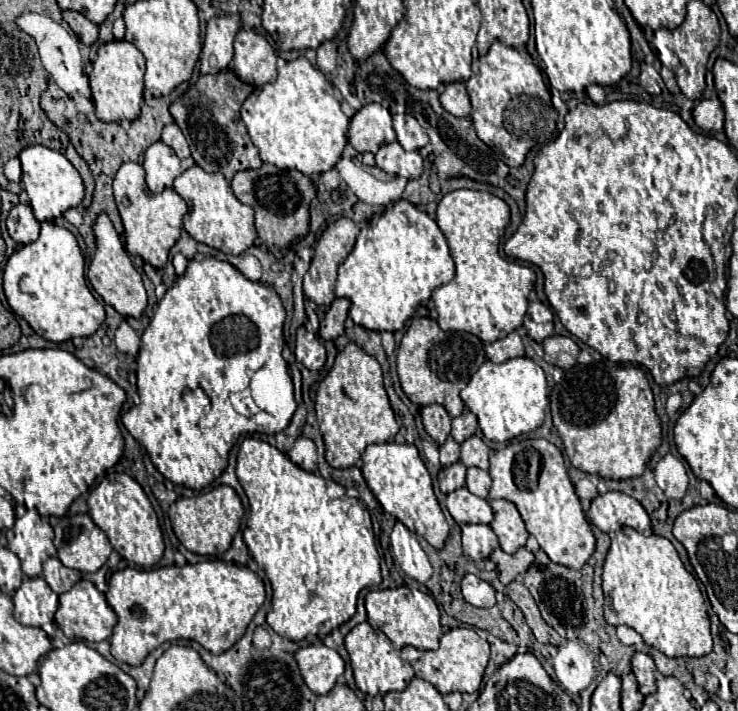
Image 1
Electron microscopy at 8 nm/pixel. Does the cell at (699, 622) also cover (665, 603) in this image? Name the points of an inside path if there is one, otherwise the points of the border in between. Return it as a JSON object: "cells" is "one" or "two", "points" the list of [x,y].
{"cells":"one","points":[[685,606]]}

